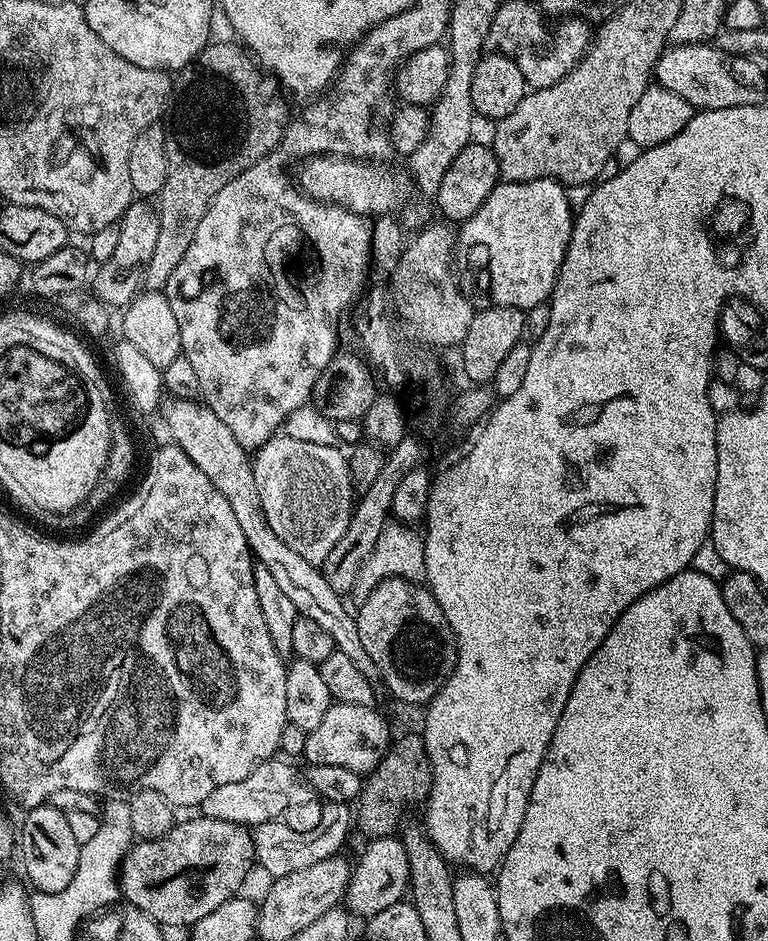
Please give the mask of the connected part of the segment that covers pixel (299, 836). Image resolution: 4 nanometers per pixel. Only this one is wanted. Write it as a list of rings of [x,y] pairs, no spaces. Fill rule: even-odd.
[[[325,803],[322,818],[318,818],[318,826],[314,826],[314,830],[299,832],[295,826],[279,820],[257,824],[252,832],[255,863],[265,867],[274,878],[294,874],[294,870],[306,870],[306,866],[314,866],[314,862],[322,862],[341,851],[340,847],[348,836],[348,824],[350,828],[353,820],[349,805]]]

